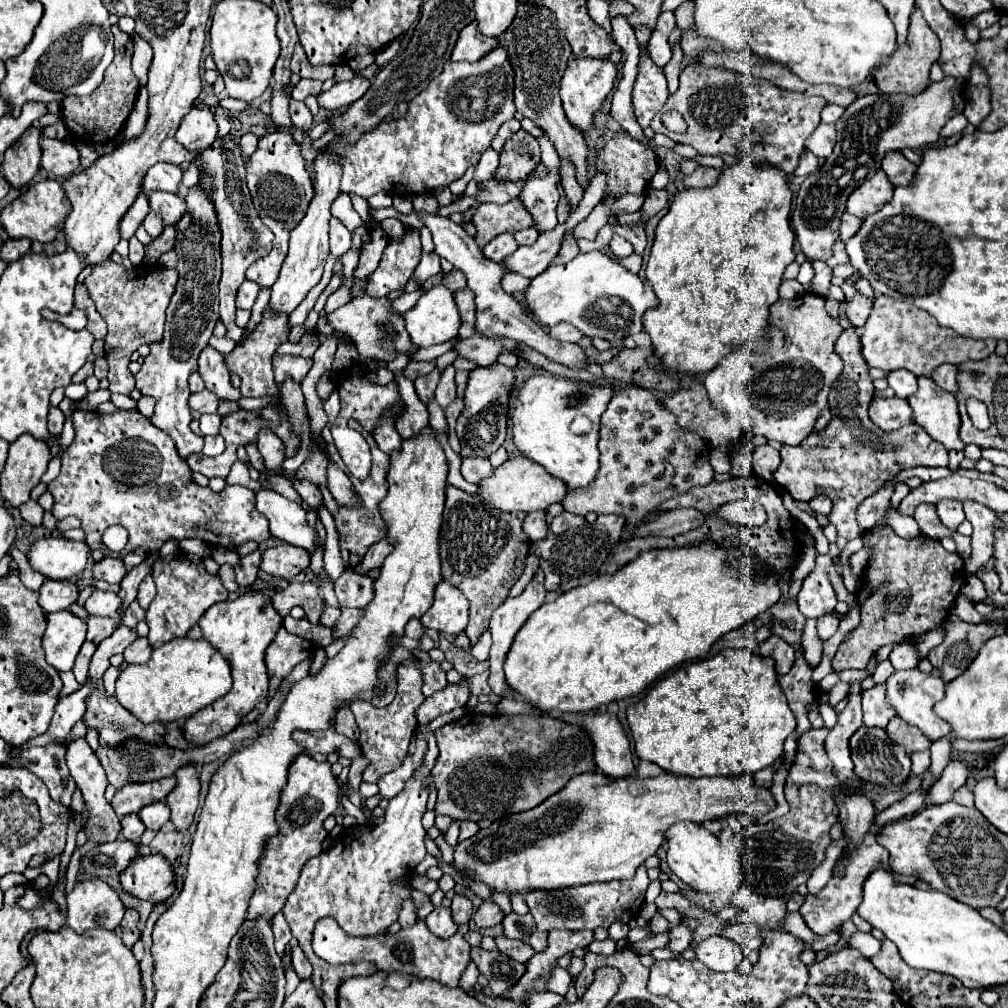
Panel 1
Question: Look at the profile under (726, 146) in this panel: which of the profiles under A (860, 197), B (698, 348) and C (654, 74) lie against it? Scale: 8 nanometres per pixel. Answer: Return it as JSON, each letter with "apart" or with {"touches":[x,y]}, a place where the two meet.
{"A":"apart","B":{"touches":[767,165]},"C":{"touches":[659,110]}}

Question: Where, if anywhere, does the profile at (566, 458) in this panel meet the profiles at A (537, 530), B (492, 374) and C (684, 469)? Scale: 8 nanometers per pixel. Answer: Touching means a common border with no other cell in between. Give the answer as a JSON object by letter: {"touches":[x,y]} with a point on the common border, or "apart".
{"A":"apart","B":{"touches":[509,408]},"C":{"touches":[597,447]}}

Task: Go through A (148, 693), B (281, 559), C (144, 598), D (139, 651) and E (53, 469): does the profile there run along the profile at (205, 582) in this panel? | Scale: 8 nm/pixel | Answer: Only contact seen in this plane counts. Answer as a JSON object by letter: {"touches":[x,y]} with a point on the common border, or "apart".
{"A":{"touches":[169,640]},"B":"apart","C":{"touches":[155,591]},"D":{"touches":[149,642]},"E":"apart"}

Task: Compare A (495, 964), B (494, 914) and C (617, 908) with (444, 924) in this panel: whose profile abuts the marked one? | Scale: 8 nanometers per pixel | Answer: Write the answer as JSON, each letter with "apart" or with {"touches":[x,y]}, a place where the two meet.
{"A":"apart","B":"apart","C":"apart"}

